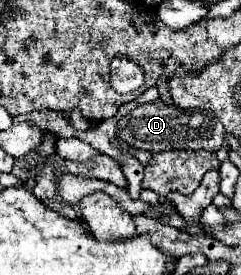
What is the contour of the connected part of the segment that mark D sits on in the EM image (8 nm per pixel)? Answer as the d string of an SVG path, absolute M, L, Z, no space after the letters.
M161 99L139 105L129 115L119 121L119 135L125 143L145 151L169 151L169 149L207 149L217 151L225 139L225 129L221 121L207 109L181 109L175 105L165 105Z

